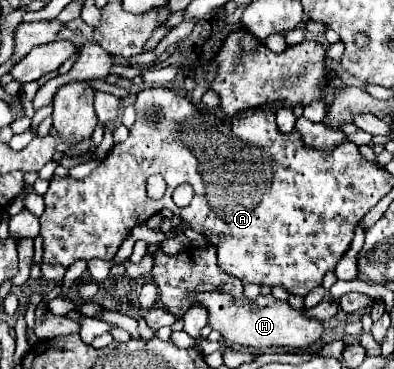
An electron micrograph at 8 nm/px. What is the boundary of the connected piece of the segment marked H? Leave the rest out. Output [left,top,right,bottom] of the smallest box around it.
[190,291,324,351]

